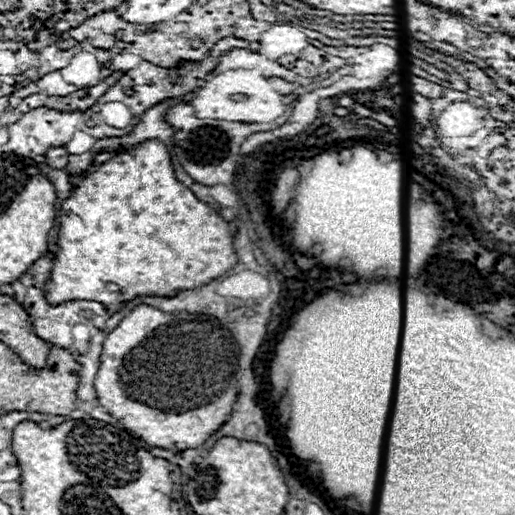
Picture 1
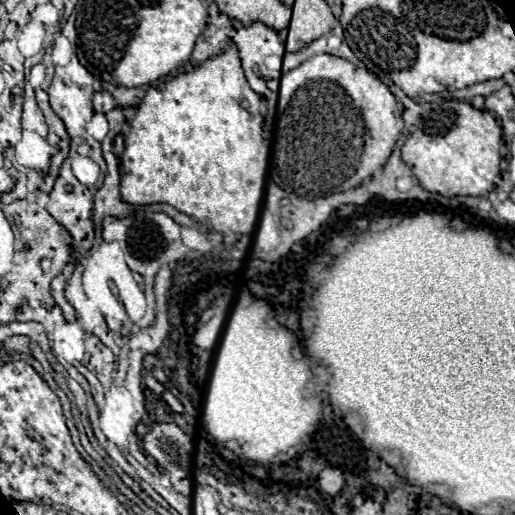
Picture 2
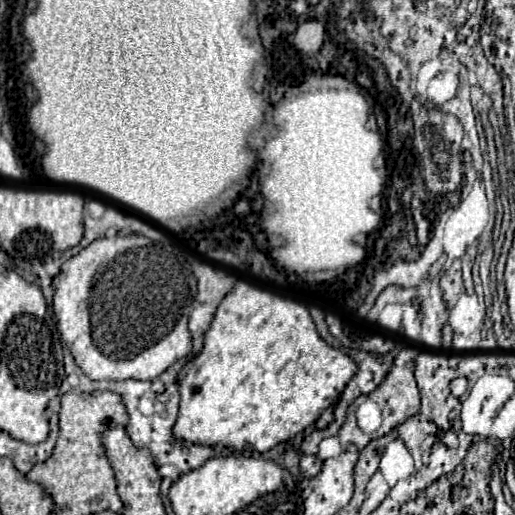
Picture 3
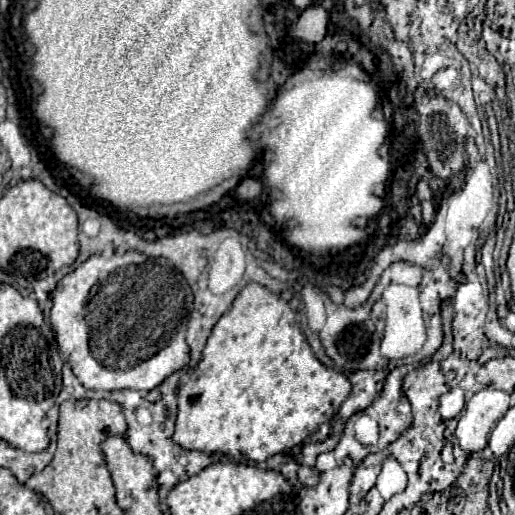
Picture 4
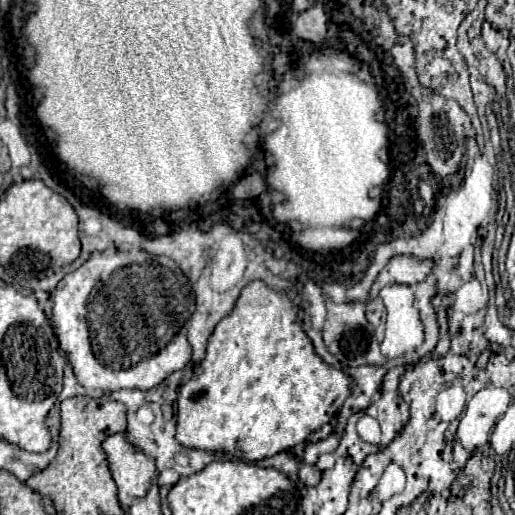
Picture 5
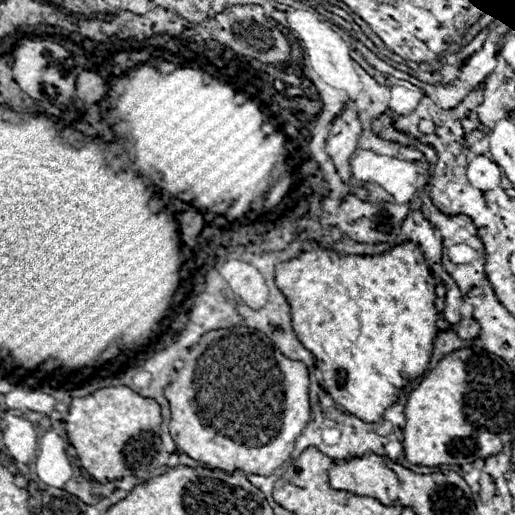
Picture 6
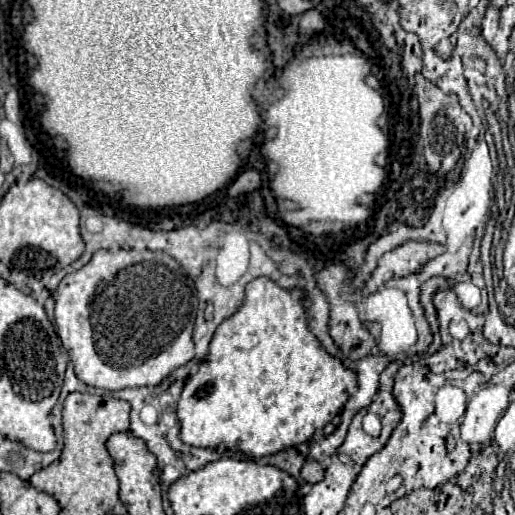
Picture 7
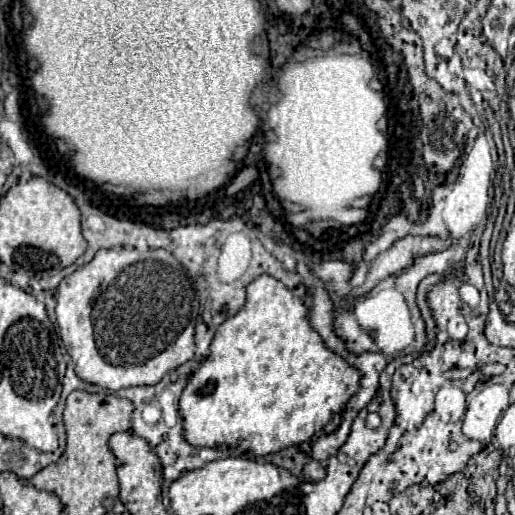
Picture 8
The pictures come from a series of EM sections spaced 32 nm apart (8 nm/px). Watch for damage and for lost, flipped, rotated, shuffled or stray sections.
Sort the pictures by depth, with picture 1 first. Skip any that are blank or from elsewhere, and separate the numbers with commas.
1, 2, 3, 4, 5, 6, 7, 8

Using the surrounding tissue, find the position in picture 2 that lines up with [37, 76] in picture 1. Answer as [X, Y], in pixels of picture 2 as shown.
[20, 109]

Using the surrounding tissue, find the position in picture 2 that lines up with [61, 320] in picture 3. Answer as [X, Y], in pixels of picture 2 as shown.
[375, 83]

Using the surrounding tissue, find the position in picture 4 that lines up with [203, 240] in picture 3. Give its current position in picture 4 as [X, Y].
[208, 223]

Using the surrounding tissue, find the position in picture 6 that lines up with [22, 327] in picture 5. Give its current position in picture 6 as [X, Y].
[189, 493]

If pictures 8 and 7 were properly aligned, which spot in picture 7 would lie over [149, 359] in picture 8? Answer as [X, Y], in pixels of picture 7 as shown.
[149, 359]

